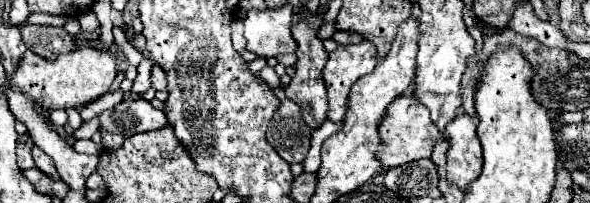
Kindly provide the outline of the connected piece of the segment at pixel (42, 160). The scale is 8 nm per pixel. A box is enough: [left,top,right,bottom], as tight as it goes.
[33,145,59,179]

